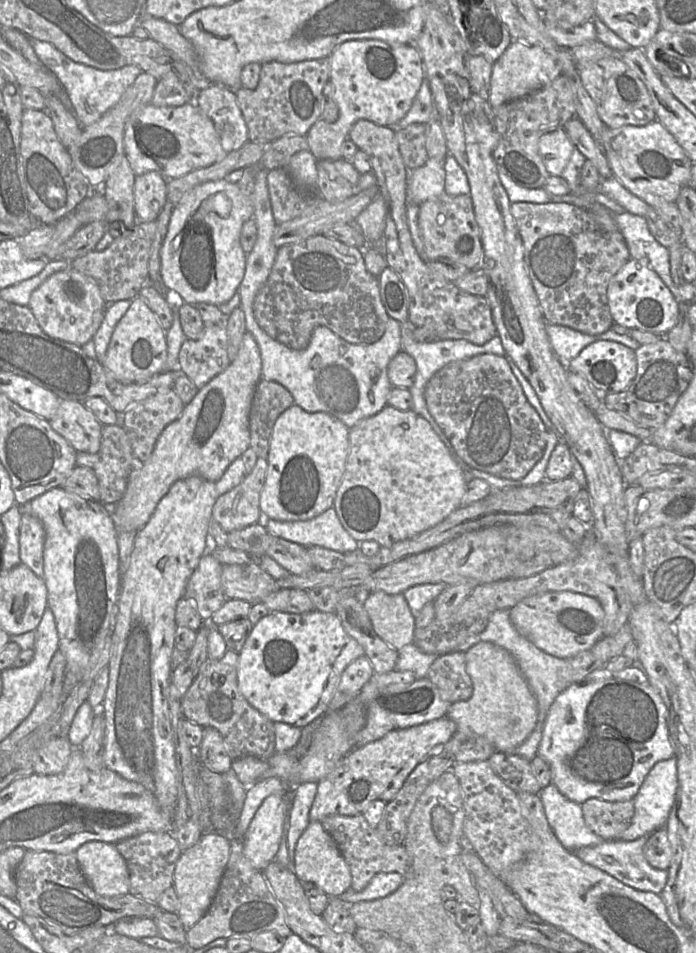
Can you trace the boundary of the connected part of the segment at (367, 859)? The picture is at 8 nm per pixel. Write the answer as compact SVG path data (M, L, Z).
M362 814L326 816L321 823L349 866L352 878L351 891L362 891L376 874L396 872L405 877L411 870L412 860L404 845L387 845L376 827L371 827Z

